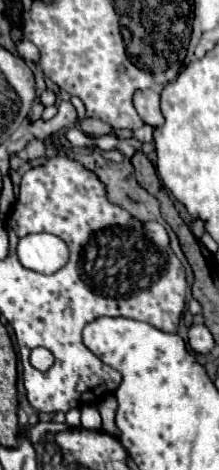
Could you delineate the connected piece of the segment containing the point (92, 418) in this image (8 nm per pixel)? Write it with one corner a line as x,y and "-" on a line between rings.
93,405
81,407
81,427
89,429
89,431
99,431
101,429
101,417
99,417
97,407
93,407

